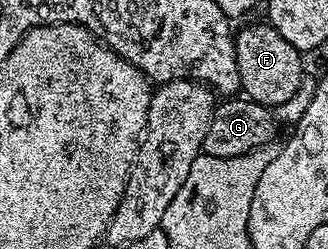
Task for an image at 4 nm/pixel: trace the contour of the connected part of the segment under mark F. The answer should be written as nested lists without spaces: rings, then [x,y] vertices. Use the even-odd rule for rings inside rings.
[[[267,22],[252,24],[249,28],[244,28],[235,33],[236,42],[236,65],[238,66],[238,78],[243,95],[252,100],[255,104],[262,104],[269,109],[276,110],[279,104],[288,104],[296,96],[296,91],[300,88],[300,83],[304,80],[304,60],[305,57],[278,30],[274,30]]]

